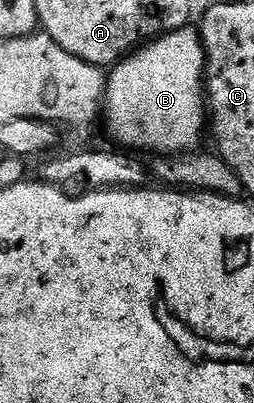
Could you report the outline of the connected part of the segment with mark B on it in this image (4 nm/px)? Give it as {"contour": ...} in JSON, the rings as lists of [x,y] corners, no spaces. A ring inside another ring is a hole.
{"contour":[[[192,26],[157,36],[125,56],[107,73],[104,90],[102,124],[104,120],[113,145],[136,154],[195,153],[204,132],[206,136],[204,65],[204,44]]]}

